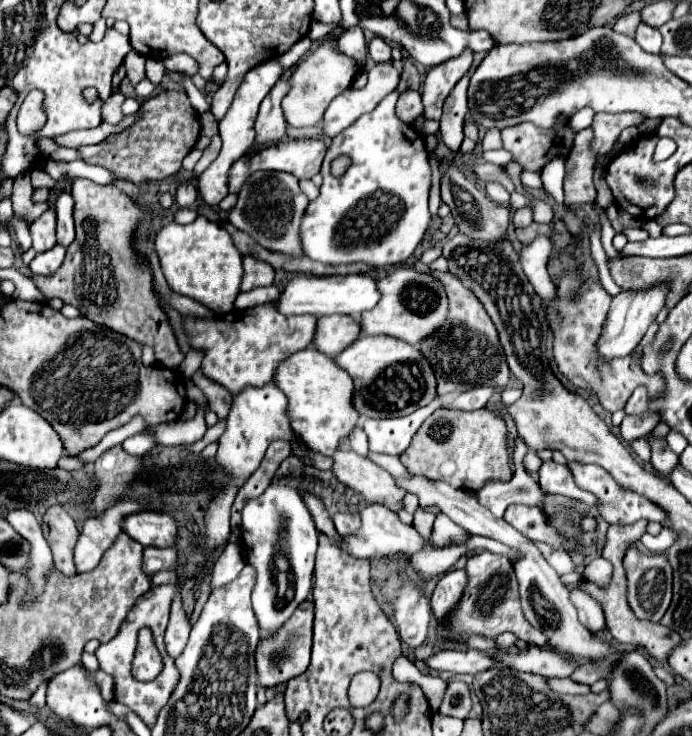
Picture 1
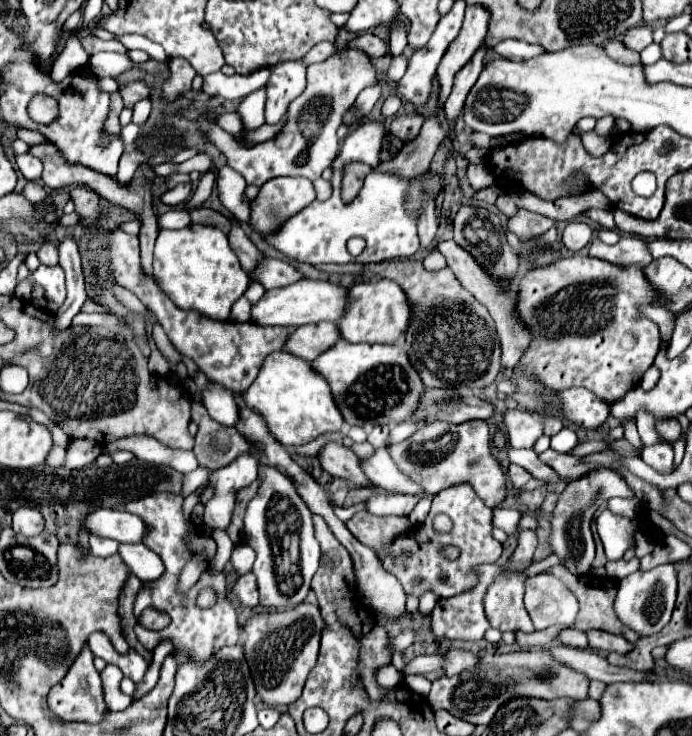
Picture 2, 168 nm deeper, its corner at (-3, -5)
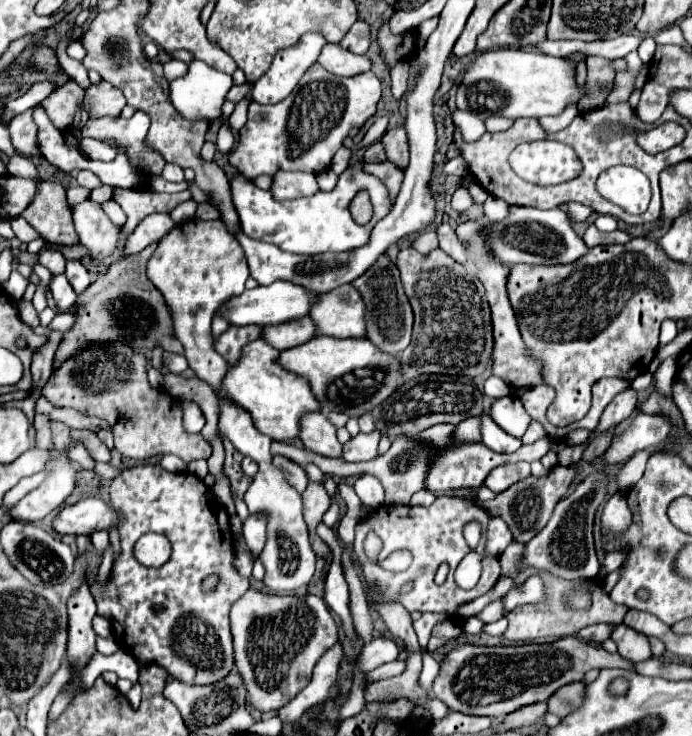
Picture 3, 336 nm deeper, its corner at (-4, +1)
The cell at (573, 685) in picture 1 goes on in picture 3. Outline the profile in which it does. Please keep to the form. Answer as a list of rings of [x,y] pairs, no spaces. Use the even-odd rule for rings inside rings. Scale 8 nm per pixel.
[[[567,636],[551,644],[525,644],[525,646],[499,646],[485,648],[473,644],[455,646],[441,660],[441,670],[433,682],[433,694],[445,702],[451,710],[473,716],[503,718],[523,706],[545,702],[549,694],[565,684],[583,680],[585,672],[603,668],[635,670],[635,664],[609,654],[599,646],[591,646],[585,640]]]

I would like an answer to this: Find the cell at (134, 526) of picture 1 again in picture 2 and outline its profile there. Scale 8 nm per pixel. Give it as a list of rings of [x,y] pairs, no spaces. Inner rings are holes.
[[[106,508],[92,512],[86,518],[86,528],[104,538],[112,538],[116,542],[128,542],[128,544],[142,542],[144,536],[150,532],[148,524],[144,524],[138,516],[126,510],[106,510]]]

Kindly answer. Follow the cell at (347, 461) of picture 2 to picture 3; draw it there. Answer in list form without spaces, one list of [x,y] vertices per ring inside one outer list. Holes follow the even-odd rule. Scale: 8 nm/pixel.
[[[313,410],[311,414],[307,412],[301,416],[299,440],[307,450],[329,458],[339,458],[343,450],[335,436],[335,426],[327,420],[327,416],[321,410]]]

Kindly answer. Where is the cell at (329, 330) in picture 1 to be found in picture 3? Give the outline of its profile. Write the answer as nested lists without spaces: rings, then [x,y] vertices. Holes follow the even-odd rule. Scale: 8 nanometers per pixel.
[[[299,318],[291,322],[283,322],[279,326],[265,326],[261,338],[275,346],[277,350],[285,350],[291,346],[299,346],[315,336],[315,326],[309,318]]]

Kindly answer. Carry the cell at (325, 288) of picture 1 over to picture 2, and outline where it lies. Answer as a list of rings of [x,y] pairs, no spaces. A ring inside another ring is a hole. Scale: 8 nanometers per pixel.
[[[298,280],[286,288],[268,290],[264,298],[252,306],[252,320],[266,326],[304,326],[318,322],[338,322],[348,312],[348,288],[324,280]]]

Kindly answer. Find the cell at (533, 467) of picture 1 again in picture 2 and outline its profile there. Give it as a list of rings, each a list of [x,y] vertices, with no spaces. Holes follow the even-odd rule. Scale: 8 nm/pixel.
[[[510,464],[510,468],[508,468],[508,478],[512,480],[512,484],[514,484],[516,488],[522,488],[522,486],[532,478],[532,474],[530,474],[526,468],[518,466],[518,464]]]

